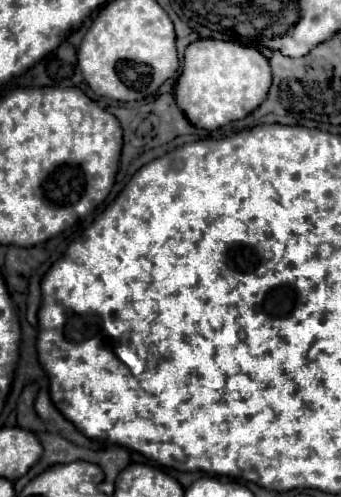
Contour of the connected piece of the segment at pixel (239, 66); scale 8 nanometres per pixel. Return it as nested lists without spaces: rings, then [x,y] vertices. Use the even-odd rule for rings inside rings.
[[[197,40],[187,46],[185,60],[183,60],[183,72],[175,86],[175,102],[185,112],[185,116],[203,130],[217,130],[225,126],[227,122],[241,120],[247,114],[251,114],[267,96],[271,86],[271,67],[267,58],[257,50],[249,46],[241,46],[237,42],[225,42],[225,40]]]

